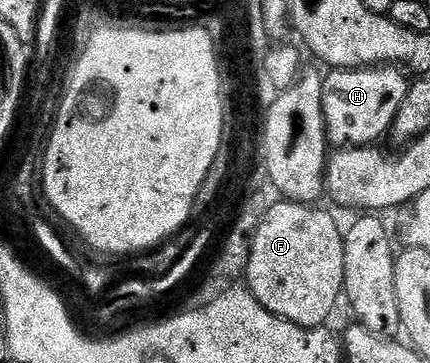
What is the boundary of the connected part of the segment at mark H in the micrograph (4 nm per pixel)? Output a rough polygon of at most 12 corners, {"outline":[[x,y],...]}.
{"outline":[[398,65],[327,70],[338,149],[377,144],[410,85]]}

